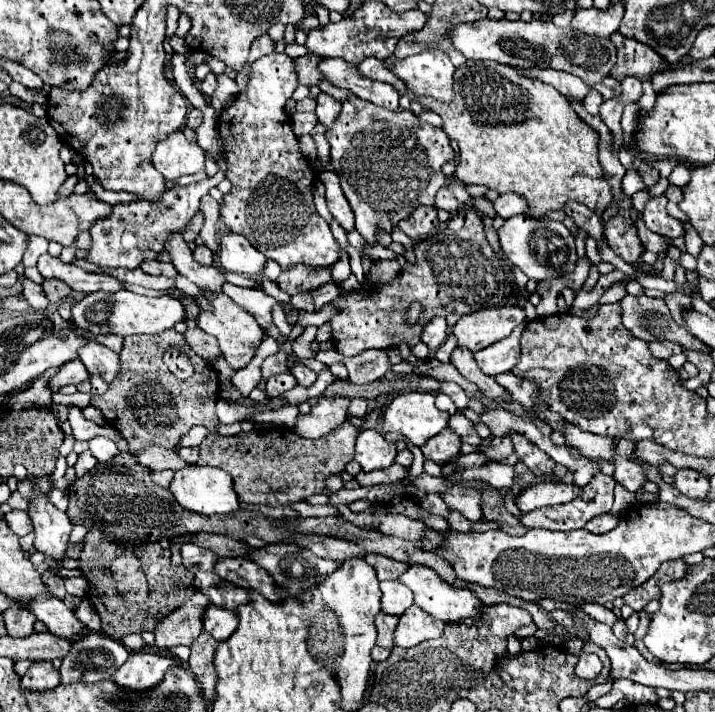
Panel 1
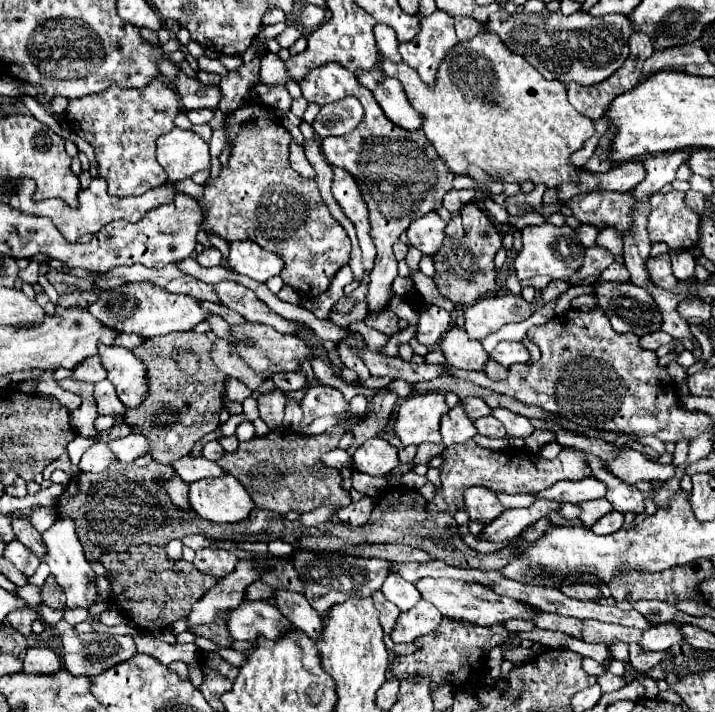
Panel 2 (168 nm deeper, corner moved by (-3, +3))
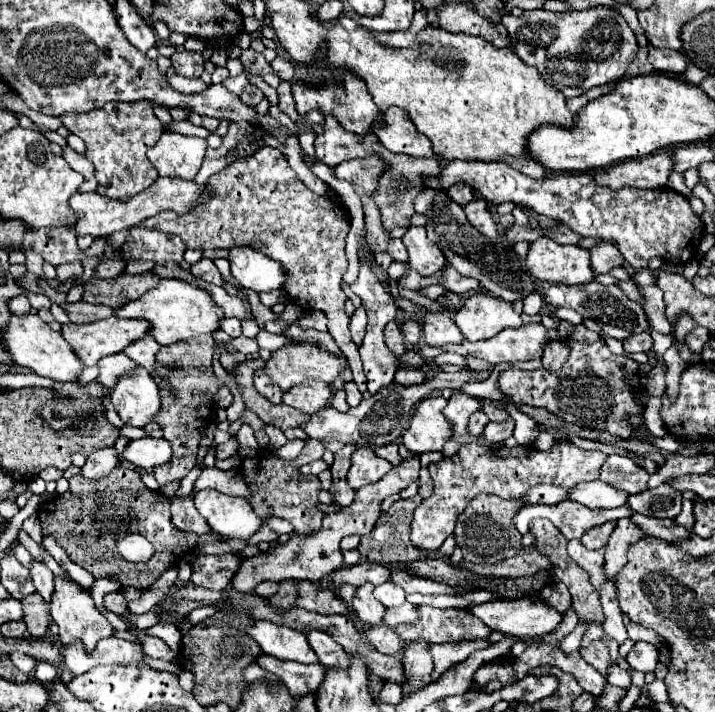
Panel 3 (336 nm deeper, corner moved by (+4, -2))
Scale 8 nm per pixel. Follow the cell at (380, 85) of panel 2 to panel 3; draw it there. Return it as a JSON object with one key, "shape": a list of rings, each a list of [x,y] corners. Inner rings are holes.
{"shape":[[[389,108],[385,112],[379,112],[383,120],[375,124],[375,134],[381,140],[381,144],[395,152],[395,154],[409,154],[417,158],[431,158],[431,142],[423,134],[417,132],[415,124],[411,122],[409,114],[401,108]]]}

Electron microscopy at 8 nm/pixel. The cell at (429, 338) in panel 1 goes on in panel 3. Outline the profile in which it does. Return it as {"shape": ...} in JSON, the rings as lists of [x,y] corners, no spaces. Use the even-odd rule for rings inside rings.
{"shape":[[[407,320],[407,322],[401,324],[401,330],[403,330],[403,334],[405,334],[405,342],[407,342],[409,346],[417,346],[417,344],[421,342],[423,328],[421,328],[419,322],[415,322],[415,320]]]}

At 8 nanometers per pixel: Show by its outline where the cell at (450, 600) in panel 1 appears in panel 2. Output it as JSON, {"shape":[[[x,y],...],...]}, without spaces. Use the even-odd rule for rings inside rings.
{"shape":[[[420,579],[416,583],[416,589],[420,591],[422,599],[430,601],[442,615],[452,617],[452,619],[462,619],[462,621],[470,621],[476,625],[496,625],[496,623],[504,623],[506,619],[524,619],[524,621],[532,621],[536,609],[532,609],[528,603],[524,601],[516,601],[510,597],[502,597],[496,595],[492,589],[482,587],[478,583],[464,583],[464,581],[454,581],[454,579]]]}

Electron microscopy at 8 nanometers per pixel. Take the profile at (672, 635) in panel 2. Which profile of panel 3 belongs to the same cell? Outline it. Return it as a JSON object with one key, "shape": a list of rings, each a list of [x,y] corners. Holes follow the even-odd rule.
{"shape":[[[635,642],[635,648],[627,654],[627,662],[633,670],[653,672],[659,662],[659,650],[651,642]]]}

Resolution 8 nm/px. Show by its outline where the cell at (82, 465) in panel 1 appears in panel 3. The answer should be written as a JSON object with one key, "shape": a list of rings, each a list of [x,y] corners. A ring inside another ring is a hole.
{"shape":[[[101,448],[95,450],[91,456],[87,456],[83,470],[85,478],[103,478],[109,476],[111,466],[117,466],[117,456],[115,456],[115,448]]]}

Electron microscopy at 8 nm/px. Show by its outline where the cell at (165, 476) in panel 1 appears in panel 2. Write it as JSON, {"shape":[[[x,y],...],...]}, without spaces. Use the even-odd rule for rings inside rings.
{"shape":[[[178,475],[174,479],[170,479],[166,483],[166,491],[172,499],[172,503],[180,509],[180,511],[192,511],[192,507],[188,507],[188,483],[182,481]]]}

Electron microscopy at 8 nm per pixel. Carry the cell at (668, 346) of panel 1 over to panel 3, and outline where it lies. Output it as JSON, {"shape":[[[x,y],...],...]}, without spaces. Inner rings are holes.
{"shape":[[[645,330],[645,332],[641,332],[641,334],[633,334],[631,338],[627,338],[627,340],[623,342],[623,346],[625,346],[627,352],[649,352],[649,350],[653,350],[651,332]]]}

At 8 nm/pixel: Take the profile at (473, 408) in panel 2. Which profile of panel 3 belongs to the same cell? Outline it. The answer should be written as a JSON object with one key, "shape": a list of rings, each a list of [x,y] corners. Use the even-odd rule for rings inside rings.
{"shape":[[[477,410],[477,412],[469,418],[469,432],[471,432],[473,436],[481,436],[481,432],[483,432],[483,428],[485,428],[487,422],[489,422],[487,414],[485,414],[483,410]]]}

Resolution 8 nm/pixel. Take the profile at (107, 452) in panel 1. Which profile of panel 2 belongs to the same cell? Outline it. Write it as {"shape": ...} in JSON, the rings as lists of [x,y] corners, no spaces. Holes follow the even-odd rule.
{"shape":[[[128,435],[122,439],[114,439],[110,441],[110,449],[116,455],[118,461],[122,463],[130,463],[138,457],[150,455],[150,439],[144,435]]]}

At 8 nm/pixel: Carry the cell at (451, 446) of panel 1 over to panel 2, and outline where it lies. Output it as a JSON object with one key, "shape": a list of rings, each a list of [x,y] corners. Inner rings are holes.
{"shape":[[[458,403],[456,407],[452,407],[440,423],[440,433],[442,433],[442,441],[446,445],[452,443],[464,443],[468,439],[472,439],[478,431],[474,427],[474,423],[468,419],[462,403]]]}

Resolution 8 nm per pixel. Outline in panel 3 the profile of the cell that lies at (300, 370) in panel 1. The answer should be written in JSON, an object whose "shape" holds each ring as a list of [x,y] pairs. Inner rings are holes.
{"shape":[[[433,380],[417,384],[417,386],[399,386],[391,384],[389,388],[383,388],[379,394],[365,398],[359,406],[349,408],[347,412],[339,412],[333,406],[325,406],[319,412],[311,414],[307,422],[303,422],[299,428],[309,436],[323,442],[323,446],[331,452],[337,452],[345,444],[365,446],[365,448],[379,448],[385,444],[395,442],[401,438],[401,430],[409,424],[409,418],[413,416],[413,406],[421,400],[433,394]],[[405,416],[405,418],[403,418]]]}

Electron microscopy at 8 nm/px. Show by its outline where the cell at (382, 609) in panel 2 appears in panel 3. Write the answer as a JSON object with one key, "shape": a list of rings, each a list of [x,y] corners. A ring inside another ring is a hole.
{"shape":[[[363,584],[357,588],[357,592],[353,596],[353,610],[357,612],[359,620],[369,626],[377,626],[383,622],[385,606],[381,606],[381,602],[375,600],[373,584]]]}

